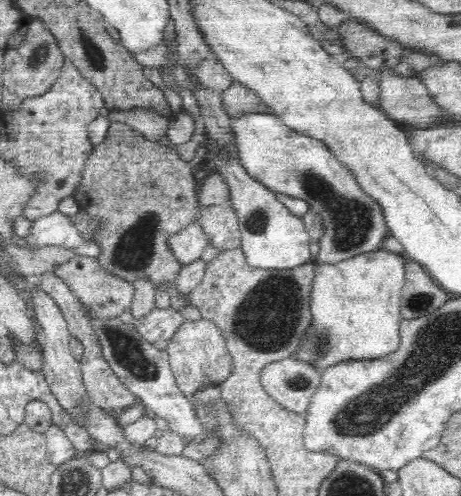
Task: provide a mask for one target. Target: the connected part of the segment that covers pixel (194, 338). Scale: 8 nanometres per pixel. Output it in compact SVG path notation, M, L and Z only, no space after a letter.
M200 319L185 321L175 332L165 348L169 356L176 386L187 396L192 396L203 384L224 382L233 371L234 363L228 352L224 335L212 322Z

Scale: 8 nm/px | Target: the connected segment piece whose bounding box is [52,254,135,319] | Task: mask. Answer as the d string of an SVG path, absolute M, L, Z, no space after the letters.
M77 254L72 260L59 264L52 271L67 284L67 287L78 297L83 306L89 308L100 319L117 318L132 306L135 293L133 283L106 273L102 269L100 261L94 257Z

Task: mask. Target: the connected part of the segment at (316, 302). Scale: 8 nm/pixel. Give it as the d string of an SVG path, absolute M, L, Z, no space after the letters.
M381 248L336 264L316 262L310 299L312 323L292 357L313 364L322 373L330 364L376 360L396 352L404 320L401 294L406 260L404 255Z

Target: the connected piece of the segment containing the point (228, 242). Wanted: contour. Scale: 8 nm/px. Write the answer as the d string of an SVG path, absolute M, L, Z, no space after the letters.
M218 205L200 209L201 213L196 221L208 237L210 246L220 251L241 246L238 215L233 208Z

